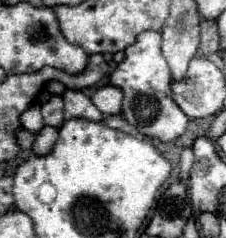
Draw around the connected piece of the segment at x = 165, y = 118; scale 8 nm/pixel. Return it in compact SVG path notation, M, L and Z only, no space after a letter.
M142 32L140 36L136 36L136 44L130 44L124 50L124 60L114 70L110 70L108 82L116 84L116 88L124 92L122 116L132 126L136 126L142 134L150 138L170 142L186 130L188 116L172 100L172 90L170 90L172 76L160 52L160 40L162 40L160 32Z

